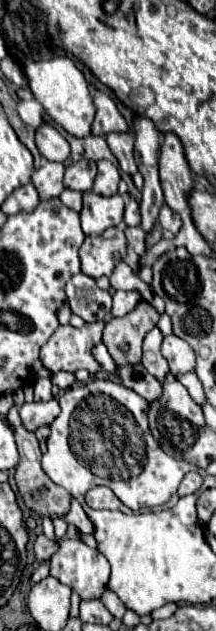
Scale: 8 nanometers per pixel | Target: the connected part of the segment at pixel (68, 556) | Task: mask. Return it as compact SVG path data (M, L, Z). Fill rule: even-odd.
M61 538L61 540L57 540L57 546L59 548L51 558L51 576L59 578L71 590L79 592L81 600L85 600L85 598L101 598L103 590L107 588L107 580L109 580L109 562L107 562L107 558L97 548L89 548L81 540Z

